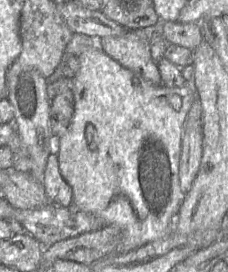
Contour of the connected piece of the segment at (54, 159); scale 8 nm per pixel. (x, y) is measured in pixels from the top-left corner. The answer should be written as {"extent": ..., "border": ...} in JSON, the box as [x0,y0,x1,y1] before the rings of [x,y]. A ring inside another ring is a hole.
{"extent":[42,151,73,208],"border":[[[54,151],[47,159],[42,185],[52,204],[63,208],[73,208],[72,189],[60,174],[58,156]]]}

